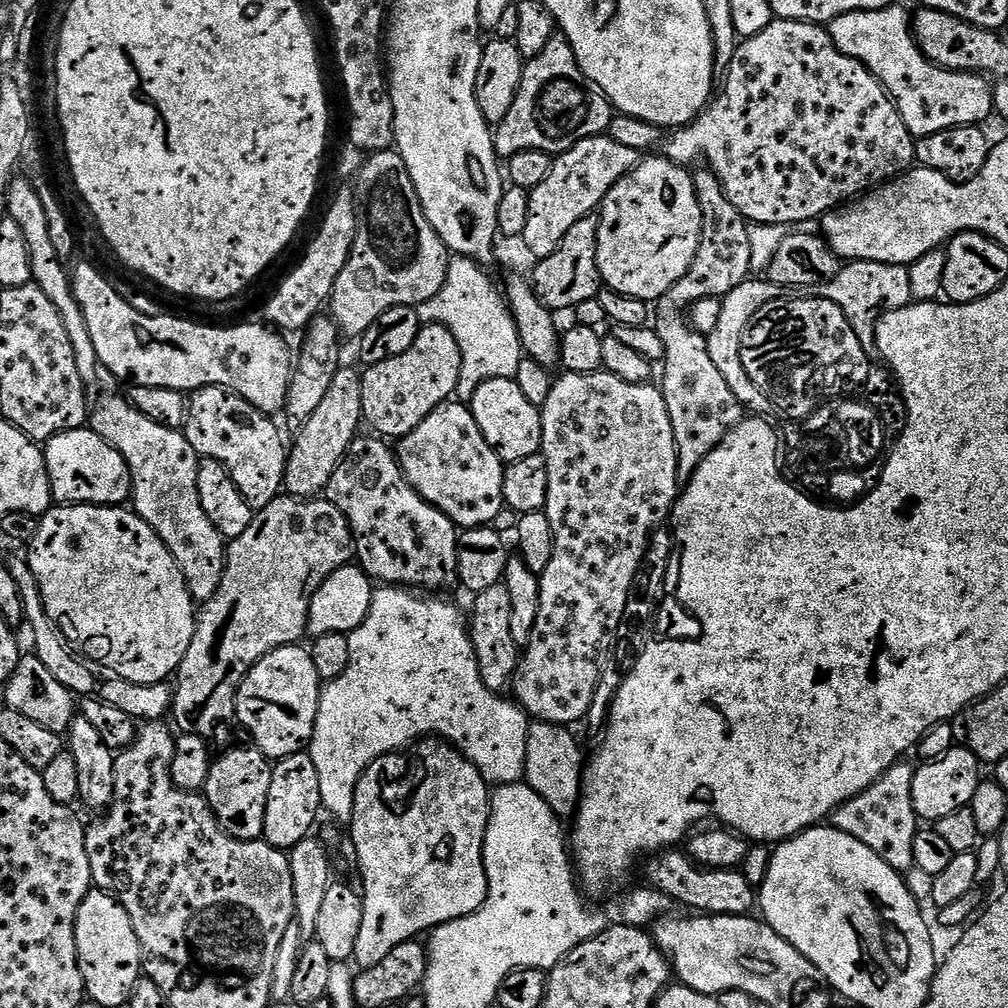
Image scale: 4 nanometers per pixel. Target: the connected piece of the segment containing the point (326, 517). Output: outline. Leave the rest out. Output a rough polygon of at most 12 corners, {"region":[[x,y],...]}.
{"region":[[281,494],[227,545],[170,716],[208,738],[353,563],[323,498]]}

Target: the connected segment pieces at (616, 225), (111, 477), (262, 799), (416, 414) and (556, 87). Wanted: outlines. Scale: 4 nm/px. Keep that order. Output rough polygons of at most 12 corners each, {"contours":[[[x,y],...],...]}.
{"contours":[[[641,159],[598,209],[598,270],[655,302],[690,270],[687,167]],[[91,427],[44,445],[57,505],[124,506],[126,462]],[[255,746],[217,755],[202,795],[236,840],[259,840],[272,764]],[[423,325],[406,354],[363,369],[363,423],[410,434],[453,399],[462,350]],[[563,38],[527,61],[497,157],[603,136],[614,109]]]}

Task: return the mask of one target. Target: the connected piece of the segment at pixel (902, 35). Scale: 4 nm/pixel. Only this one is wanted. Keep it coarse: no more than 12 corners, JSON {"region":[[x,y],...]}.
{"region":[[900,2],[832,20],[834,46],[913,138],[993,115],[991,83],[930,62]]}

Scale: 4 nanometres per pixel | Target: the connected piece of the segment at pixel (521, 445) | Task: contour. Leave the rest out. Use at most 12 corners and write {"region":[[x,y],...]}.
{"region":[[490,378],[470,407],[505,465],[540,452],[540,409],[515,378]]}

